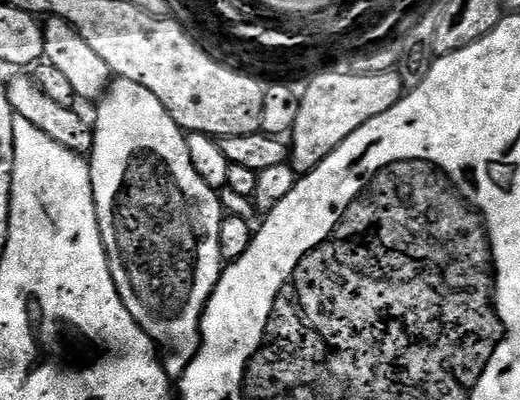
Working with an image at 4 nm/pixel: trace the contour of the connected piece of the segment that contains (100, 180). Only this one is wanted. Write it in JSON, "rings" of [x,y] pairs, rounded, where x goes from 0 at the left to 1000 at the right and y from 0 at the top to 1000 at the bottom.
{"rings":[[[225,193],[212,200],[210,220],[202,225],[202,240],[185,255],[183,273],[187,273],[187,303],[177,305],[179,368],[167,400],[179,460],[179,505],[187,520],[190,578],[213,668],[213,698],[221,698],[221,718],[229,728],[244,778],[252,778],[252,788],[267,808],[267,818],[275,818],[279,835],[292,853],[302,855],[319,885],[323,885],[321,880],[335,883],[348,908],[362,908],[369,903],[379,883],[379,870],[387,863],[387,793],[394,785],[394,760],[402,755],[402,743],[410,733],[410,720],[417,715],[429,670],[429,645],[421,628],[421,568],[429,525],[425,525],[425,503],[417,495],[423,493],[419,475],[398,468],[398,458],[390,458],[390,448],[383,448],[383,428],[375,428],[375,418],[367,410],[367,388],[360,380],[356,325],[344,320],[337,298],[329,298],[321,268],[313,268],[313,258],[306,258],[306,248],[298,248],[298,238],[290,238],[290,228],[283,228],[283,218],[242,193]]]}

